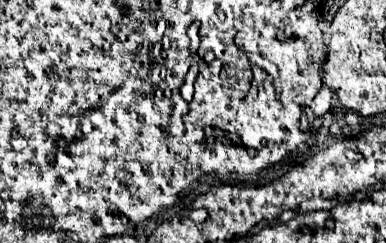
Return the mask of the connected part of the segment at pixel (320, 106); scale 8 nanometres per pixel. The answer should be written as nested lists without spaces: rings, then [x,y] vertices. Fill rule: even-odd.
[[[325,85],[321,88],[319,93],[314,98],[315,115],[320,117],[324,116],[331,109],[331,101],[334,92]]]

